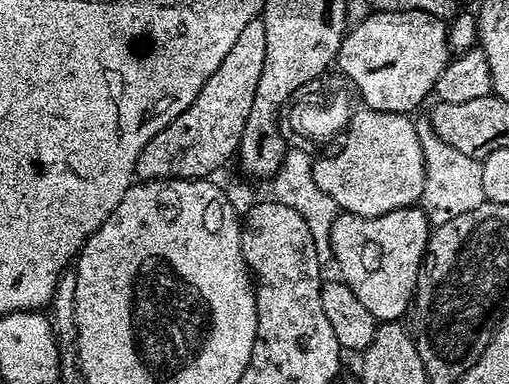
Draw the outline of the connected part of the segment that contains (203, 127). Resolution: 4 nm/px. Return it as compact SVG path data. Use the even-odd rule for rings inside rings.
M258 17L245 24L241 36L237 36L233 48L229 48L225 55L225 60L221 60L217 72L213 72L213 76L205 80L205 88L197 92L197 100L193 100L193 104L189 104L189 108L185 108L185 112L181 112L177 120L161 128L161 132L157 132L157 136L153 136L153 140L149 140L145 148L141 148L141 156L137 156L135 161L136 179L140 182L152 182L162 178L210 179L215 176L211 174L217 173L230 158L232 161L239 153L245 123L249 120L249 111L253 108L253 96L257 96L261 68L265 68L265 24L262 17Z

